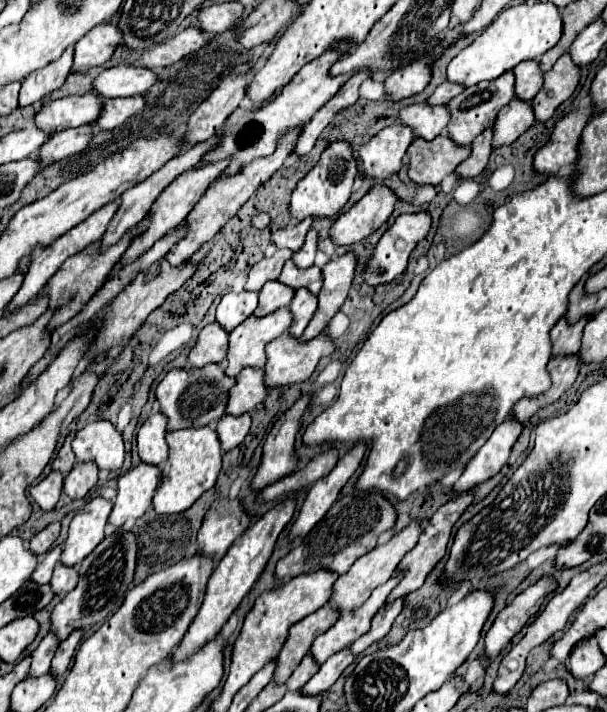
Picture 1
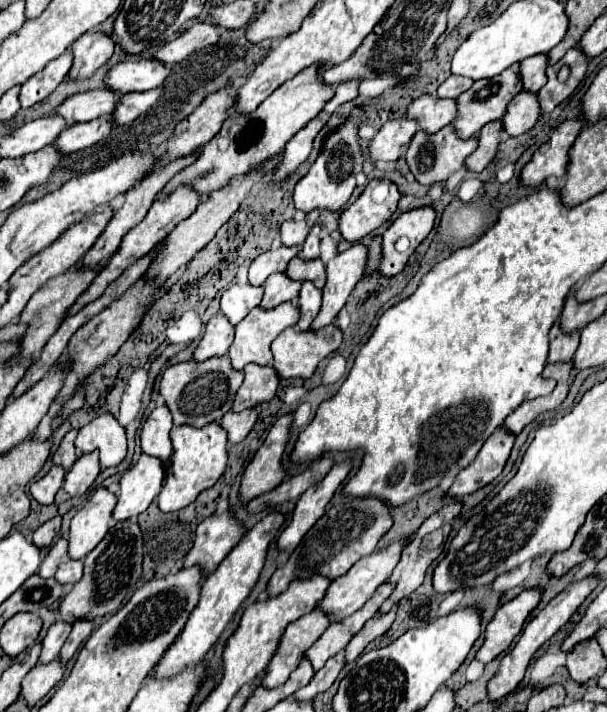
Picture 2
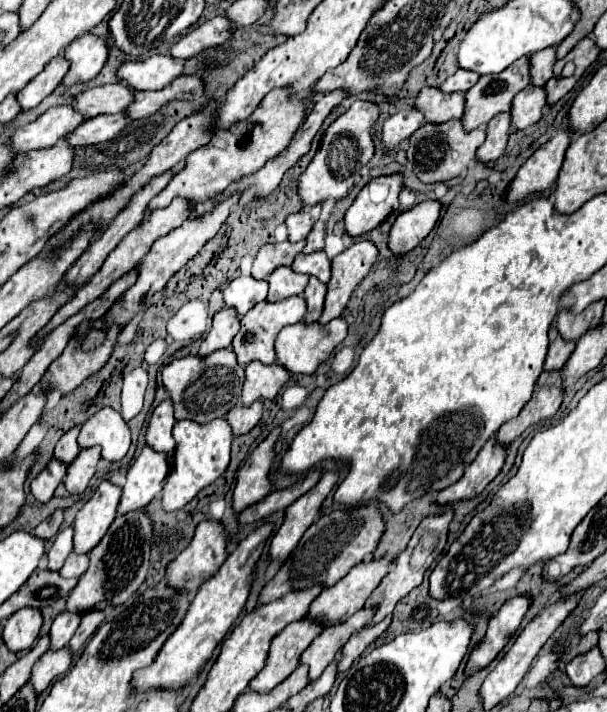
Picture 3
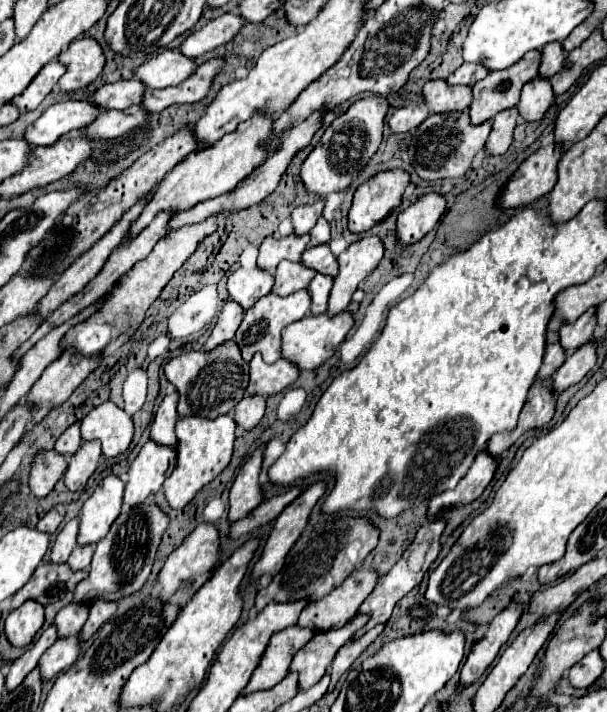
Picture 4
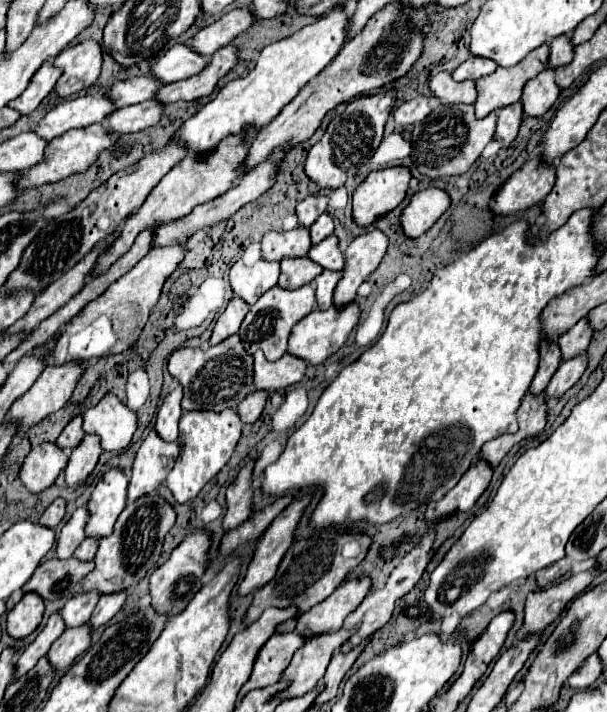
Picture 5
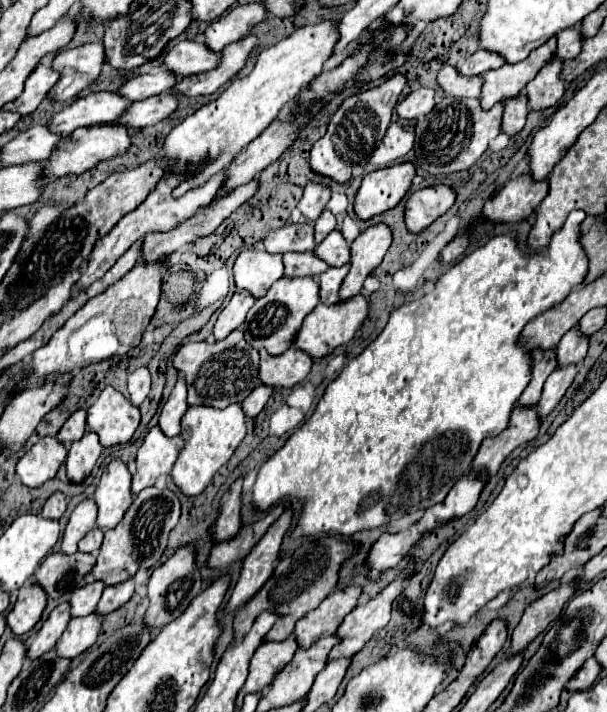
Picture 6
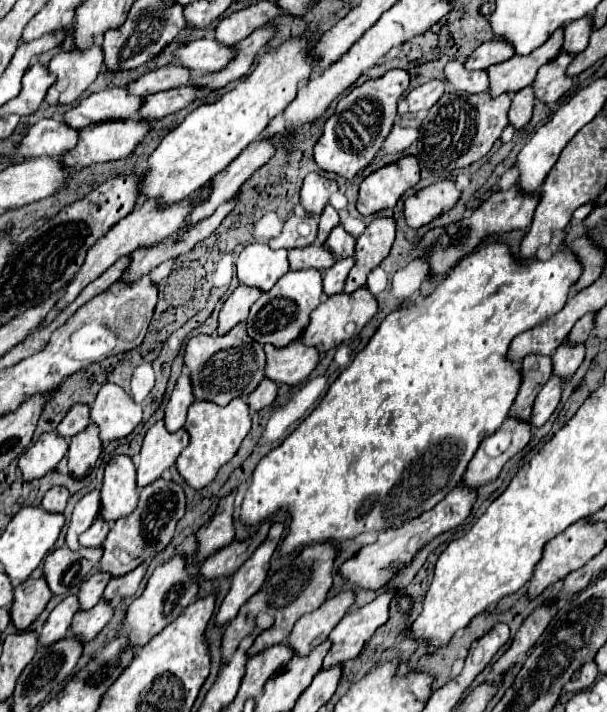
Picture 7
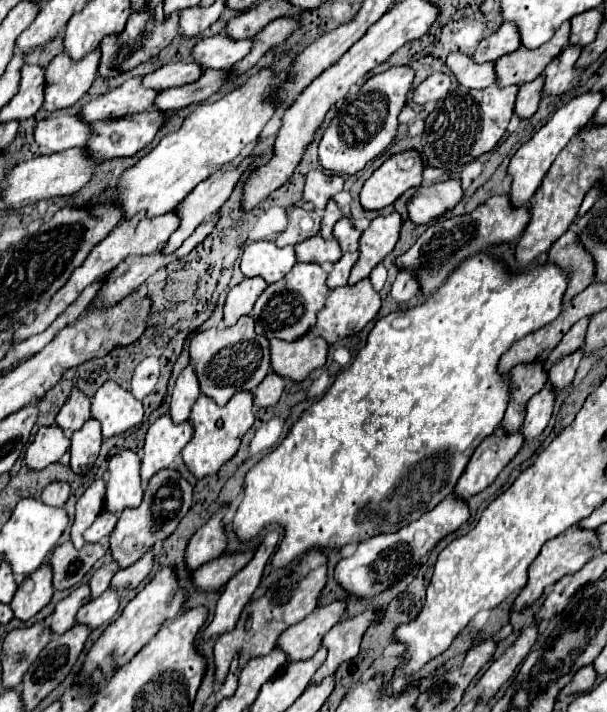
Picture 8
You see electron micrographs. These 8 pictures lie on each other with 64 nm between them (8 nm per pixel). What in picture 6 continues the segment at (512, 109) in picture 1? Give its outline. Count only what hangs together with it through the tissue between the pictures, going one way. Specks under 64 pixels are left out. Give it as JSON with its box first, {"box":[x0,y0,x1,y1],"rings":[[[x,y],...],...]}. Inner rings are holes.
{"box":[526,62,568,110],"rings":[[[548,62],[548,66],[544,66],[544,70],[540,70],[540,74],[536,74],[536,78],[532,82],[528,82],[526,86],[526,94],[528,94],[528,104],[530,110],[540,110],[540,108],[548,108],[554,106],[562,94],[566,92],[568,84],[562,82],[560,78],[560,70],[562,70],[564,62]]]}

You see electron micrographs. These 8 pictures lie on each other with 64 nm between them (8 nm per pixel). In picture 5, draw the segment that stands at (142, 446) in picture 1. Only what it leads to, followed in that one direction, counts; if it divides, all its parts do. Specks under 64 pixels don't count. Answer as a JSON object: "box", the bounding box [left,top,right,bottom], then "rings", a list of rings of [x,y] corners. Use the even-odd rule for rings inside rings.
{"box":[154,384,184,442],"rings":[[[176,384],[158,410],[154,428],[166,442],[172,442],[178,438],[178,420],[182,416],[182,396],[184,392],[180,390],[180,384]]]}

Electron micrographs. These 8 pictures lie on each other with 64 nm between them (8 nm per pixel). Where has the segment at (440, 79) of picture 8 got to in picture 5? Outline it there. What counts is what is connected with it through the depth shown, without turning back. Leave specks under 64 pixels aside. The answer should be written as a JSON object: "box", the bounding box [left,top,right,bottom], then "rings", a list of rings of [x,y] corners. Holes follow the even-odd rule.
{"box":[394,96,430,126],"rings":[[[416,96],[416,98],[406,100],[400,106],[396,106],[394,122],[396,122],[396,126],[412,126],[412,124],[422,122],[428,114],[430,114],[428,96]]]}

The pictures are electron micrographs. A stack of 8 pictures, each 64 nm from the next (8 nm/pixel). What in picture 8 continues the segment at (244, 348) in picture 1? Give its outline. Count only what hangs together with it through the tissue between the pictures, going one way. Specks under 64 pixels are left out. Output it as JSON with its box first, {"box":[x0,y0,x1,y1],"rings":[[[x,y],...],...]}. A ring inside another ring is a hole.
{"box":[252,262,328,340],"rings":[[[298,262],[280,282],[270,284],[262,296],[256,300],[252,316],[256,318],[256,332],[264,334],[266,338],[282,338],[282,340],[296,340],[304,336],[316,322],[316,314],[324,308],[328,300],[328,286],[326,286],[328,272],[316,262]]]}

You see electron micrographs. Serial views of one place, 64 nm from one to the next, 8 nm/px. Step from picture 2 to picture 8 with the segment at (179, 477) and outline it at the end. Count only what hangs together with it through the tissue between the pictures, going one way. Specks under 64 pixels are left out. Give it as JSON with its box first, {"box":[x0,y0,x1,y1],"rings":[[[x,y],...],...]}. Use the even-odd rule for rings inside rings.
{"box":[182,390,254,478],"rings":[[[244,390],[236,392],[228,400],[228,404],[222,406],[222,408],[216,402],[212,402],[210,398],[206,398],[206,394],[202,394],[196,400],[196,404],[192,406],[192,414],[190,414],[190,420],[194,424],[194,438],[182,450],[184,462],[186,462],[188,470],[196,478],[204,478],[208,474],[216,474],[220,470],[220,466],[236,454],[242,436],[254,424],[252,408],[254,408],[254,394],[252,392],[244,392]]]}

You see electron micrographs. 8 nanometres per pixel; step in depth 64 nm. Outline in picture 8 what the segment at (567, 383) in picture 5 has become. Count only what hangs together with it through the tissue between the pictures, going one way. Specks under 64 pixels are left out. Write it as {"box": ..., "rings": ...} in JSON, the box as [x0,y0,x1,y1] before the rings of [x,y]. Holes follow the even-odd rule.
{"box":[520,384,556,442],"rings":[[[546,384],[538,394],[534,394],[530,398],[530,402],[526,406],[524,422],[520,426],[520,432],[524,434],[524,440],[528,440],[528,442],[536,440],[544,432],[544,428],[546,428],[550,416],[552,416],[554,398],[556,398],[556,394],[554,394],[550,384]]]}

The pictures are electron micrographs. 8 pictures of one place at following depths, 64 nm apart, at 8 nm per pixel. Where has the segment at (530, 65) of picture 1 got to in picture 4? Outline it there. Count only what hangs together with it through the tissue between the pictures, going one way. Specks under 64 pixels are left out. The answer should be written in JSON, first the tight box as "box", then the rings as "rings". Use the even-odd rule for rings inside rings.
{"box":[540,42,568,78],"rings":[[[552,42],[542,48],[542,64],[540,64],[540,76],[550,78],[556,72],[560,72],[568,64],[568,54],[562,48],[562,42]]]}

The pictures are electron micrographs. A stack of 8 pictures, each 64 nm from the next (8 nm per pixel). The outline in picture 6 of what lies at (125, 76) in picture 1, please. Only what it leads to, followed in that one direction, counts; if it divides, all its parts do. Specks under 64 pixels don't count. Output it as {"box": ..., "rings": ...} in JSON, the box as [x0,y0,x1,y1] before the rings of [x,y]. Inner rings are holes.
{"box":[164,40,220,76],"rings":[[[184,40],[184,42],[178,42],[166,54],[164,64],[178,76],[200,74],[200,72],[208,72],[220,64],[220,52],[208,50],[208,46],[204,46],[204,42]]]}

